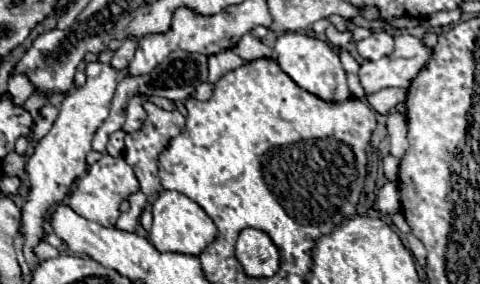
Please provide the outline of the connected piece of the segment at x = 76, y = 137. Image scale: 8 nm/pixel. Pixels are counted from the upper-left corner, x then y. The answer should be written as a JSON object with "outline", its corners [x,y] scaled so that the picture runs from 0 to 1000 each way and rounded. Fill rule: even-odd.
{"outline":[[[188,218],[179,225],[175,261],[179,261],[179,296],[138,331],[108,458],[75,500],[75,521],[54,570],[54,606],[63,620],[63,676],[46,725],[46,796],[54,824],[50,901],[63,937],[75,937],[83,923],[71,901],[67,873],[88,845],[88,782],[96,768],[96,746],[113,732],[117,718],[125,718],[146,676],[146,655],[154,648],[154,634],[163,620],[175,620],[175,606],[183,599],[179,542],[192,528],[188,521],[192,479],[213,444],[213,430],[225,415],[225,394],[229,394],[229,359],[242,317],[246,254],[229,225]]]}

